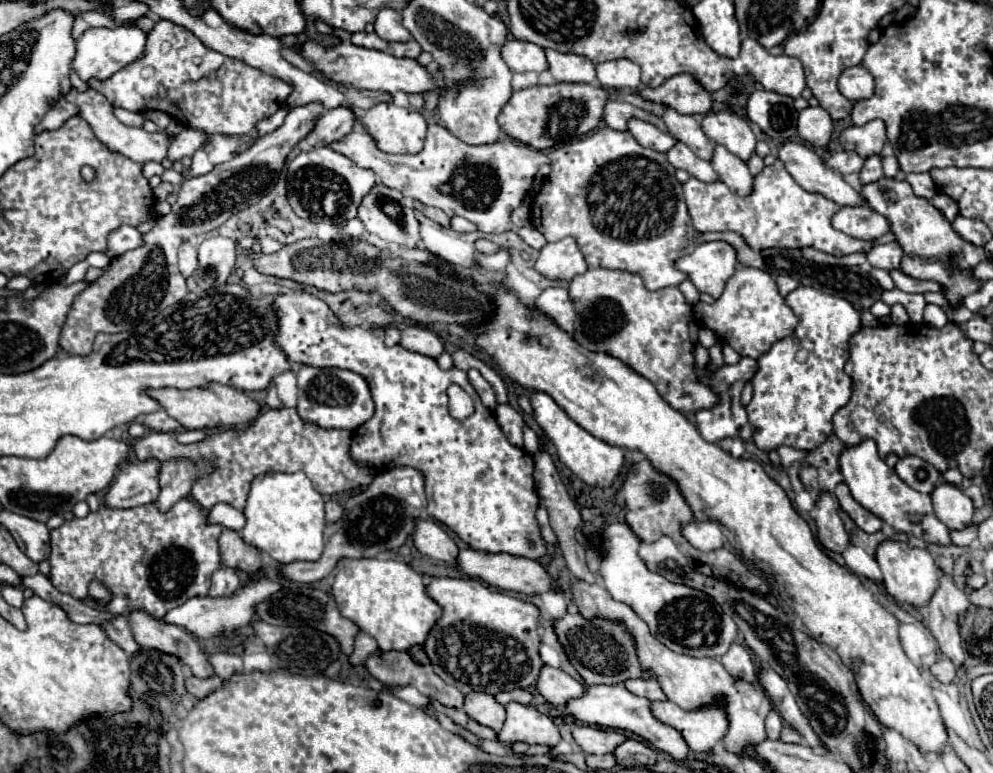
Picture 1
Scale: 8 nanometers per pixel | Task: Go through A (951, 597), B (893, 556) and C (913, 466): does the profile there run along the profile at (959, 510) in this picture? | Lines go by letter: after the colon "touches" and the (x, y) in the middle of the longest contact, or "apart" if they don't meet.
A: apart
B: apart
C: touches (935, 486)

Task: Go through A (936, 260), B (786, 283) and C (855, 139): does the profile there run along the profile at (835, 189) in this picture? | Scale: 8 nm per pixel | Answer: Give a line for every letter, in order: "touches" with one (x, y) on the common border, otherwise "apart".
A: touches (863, 197)
B: apart
C: apart

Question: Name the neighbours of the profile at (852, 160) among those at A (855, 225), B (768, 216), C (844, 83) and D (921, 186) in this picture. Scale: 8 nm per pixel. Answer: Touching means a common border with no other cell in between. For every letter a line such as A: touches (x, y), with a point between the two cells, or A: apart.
A: apart
B: apart
C: apart
D: apart

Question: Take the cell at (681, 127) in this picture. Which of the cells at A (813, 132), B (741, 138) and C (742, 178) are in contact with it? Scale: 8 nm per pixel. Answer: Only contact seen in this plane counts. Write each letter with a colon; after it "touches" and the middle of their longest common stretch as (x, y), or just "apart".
A: apart
B: touches (705, 133)
C: touches (713, 152)

